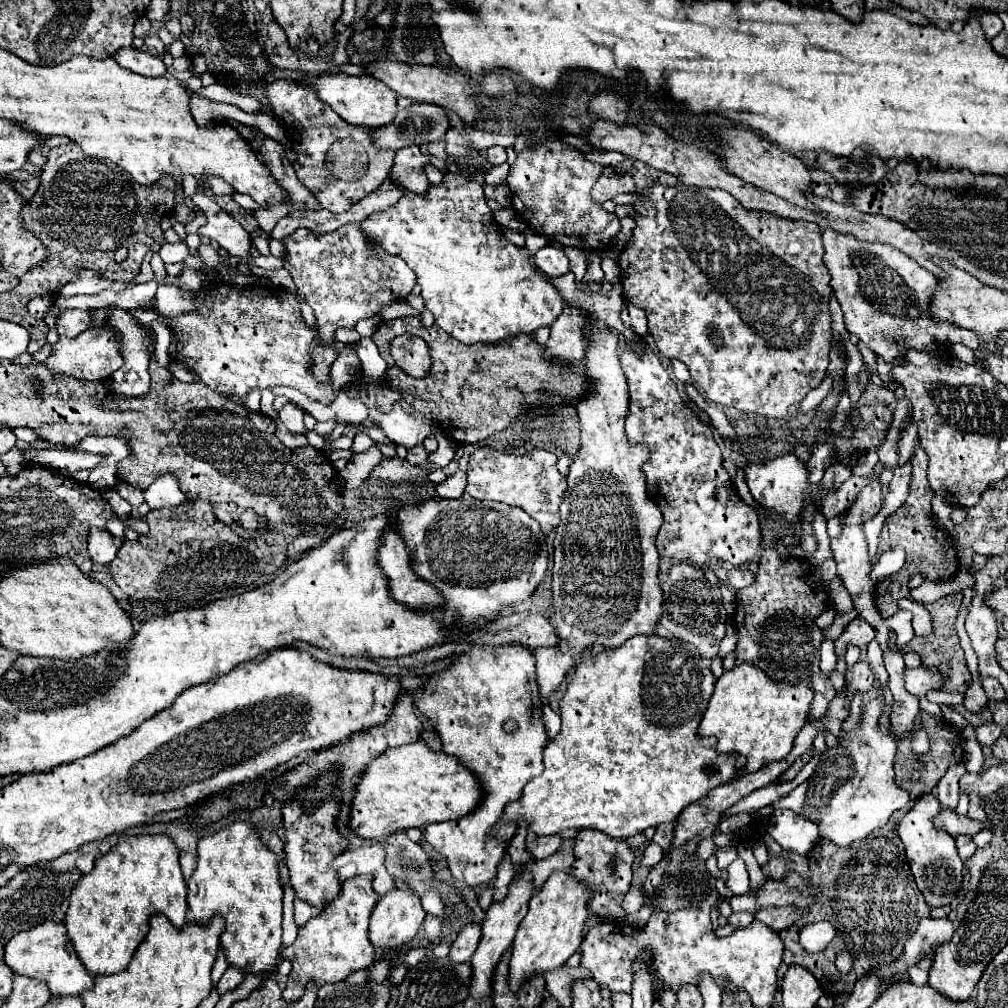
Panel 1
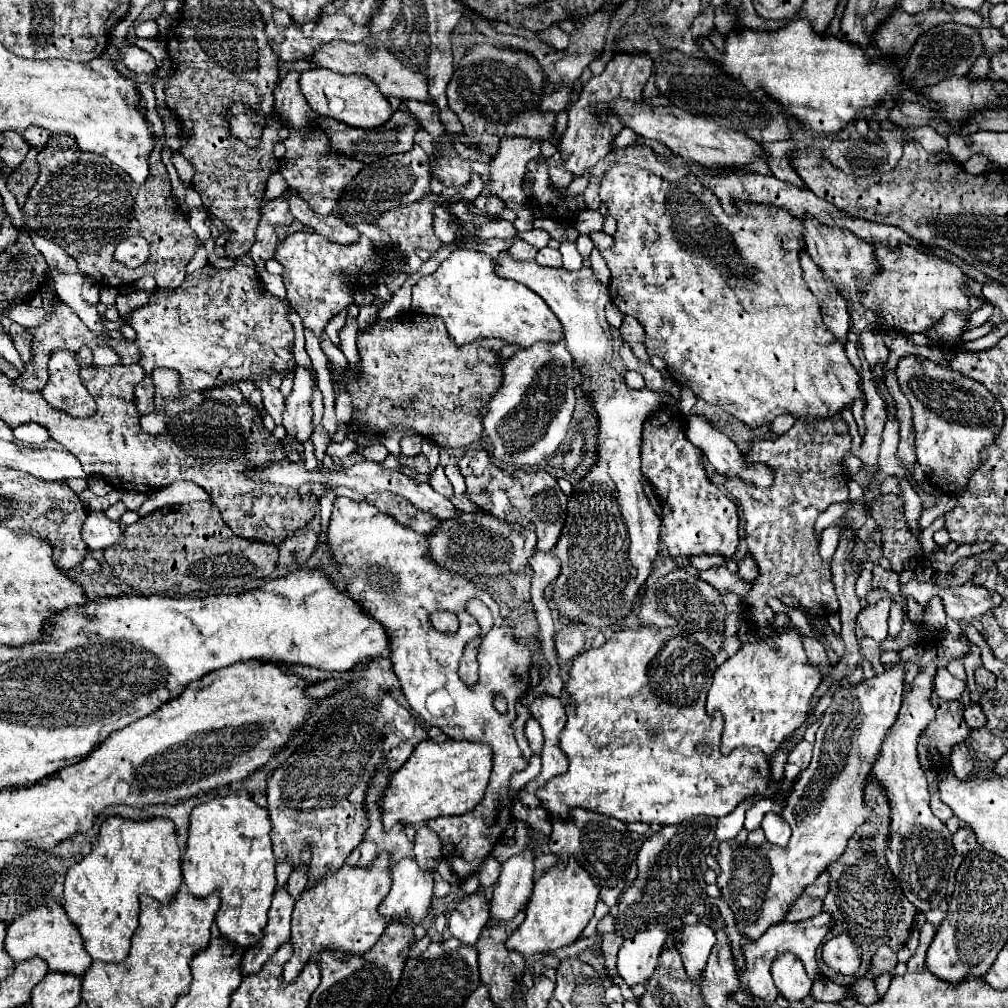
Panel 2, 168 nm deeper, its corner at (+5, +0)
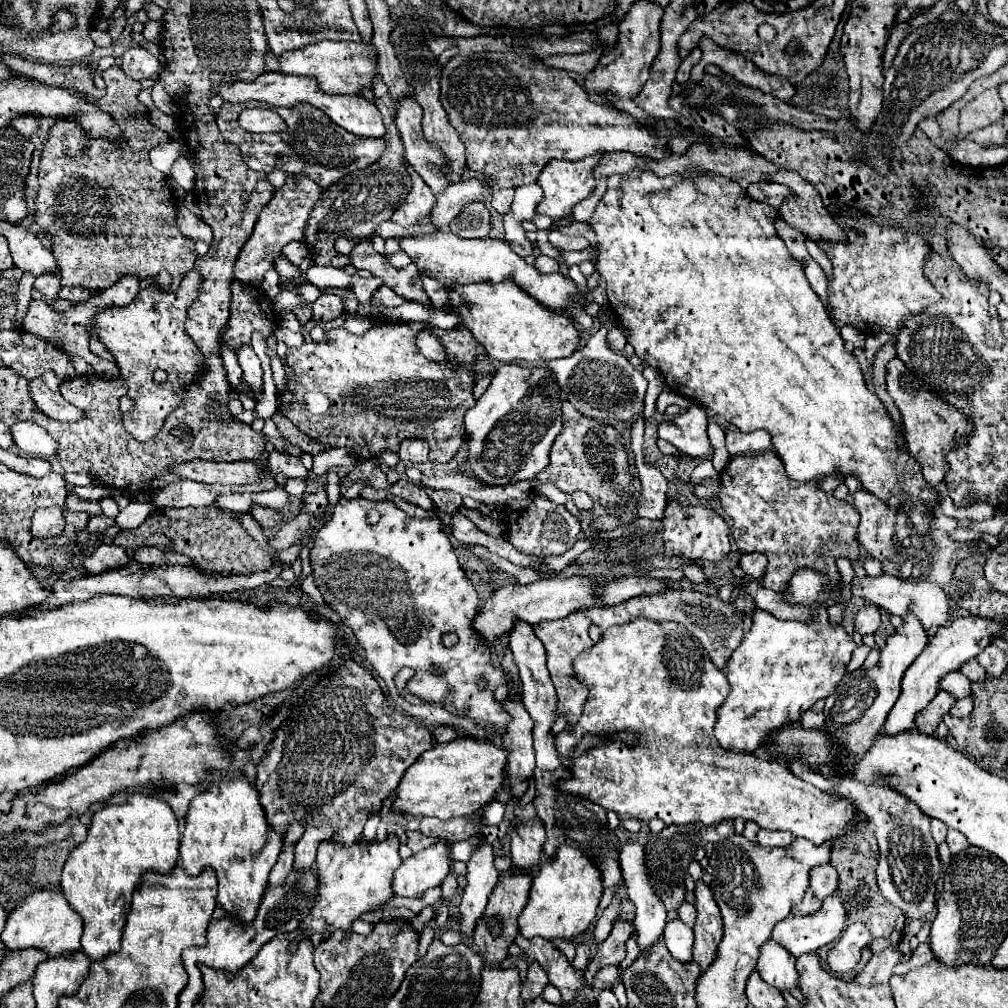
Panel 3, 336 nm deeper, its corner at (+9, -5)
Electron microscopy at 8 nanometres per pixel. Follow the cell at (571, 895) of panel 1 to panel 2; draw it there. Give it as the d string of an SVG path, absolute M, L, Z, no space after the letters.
M569 858L569 864L563 870L551 868L543 872L537 878L537 886L533 890L531 900L527 902L525 922L509 936L507 950L519 952L523 956L549 956L563 946L571 946L593 918L597 900L599 888L575 860Z

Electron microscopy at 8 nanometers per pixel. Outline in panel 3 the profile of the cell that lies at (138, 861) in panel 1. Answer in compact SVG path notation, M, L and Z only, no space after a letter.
M131 793L125 805L109 805L95 811L95 815L91 817L87 839L69 853L61 877L61 891L65 893L71 907L83 917L81 947L93 961L99 961L121 947L121 931L125 927L127 909L131 907L131 895L139 885L141 875L147 871L169 873L175 867L177 857L179 857L179 821L173 809L163 799Z

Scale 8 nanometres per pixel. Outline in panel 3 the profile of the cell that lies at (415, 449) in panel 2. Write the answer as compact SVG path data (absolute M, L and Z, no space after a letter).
M405 439L401 443L401 449L399 449L401 461L411 461L411 463L429 461L427 453L429 453L429 447L427 447L427 443L423 439Z

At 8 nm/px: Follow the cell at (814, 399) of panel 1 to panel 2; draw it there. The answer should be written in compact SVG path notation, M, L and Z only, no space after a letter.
M781 414L781 416L777 416L777 418L773 420L771 430L773 430L775 434L785 434L785 432L795 424L795 420L797 420L797 418L793 418L793 414Z

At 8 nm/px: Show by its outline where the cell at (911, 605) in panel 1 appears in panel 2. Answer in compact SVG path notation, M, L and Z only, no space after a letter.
M883 598L877 604L869 604L867 608L863 608L857 616L857 626L875 642L883 642L887 638L887 616L891 602L891 598Z

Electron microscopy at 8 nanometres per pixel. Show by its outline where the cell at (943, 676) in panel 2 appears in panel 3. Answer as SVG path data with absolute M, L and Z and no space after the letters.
M953 671L953 673L945 675L941 679L939 687L945 689L945 691L949 691L951 695L955 695L957 699L963 699L963 697L971 695L971 681L961 671Z

